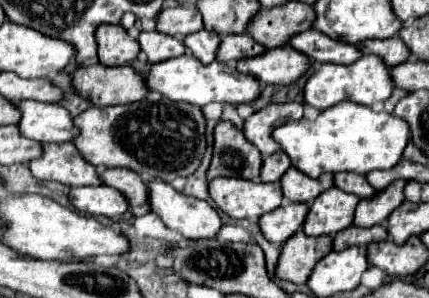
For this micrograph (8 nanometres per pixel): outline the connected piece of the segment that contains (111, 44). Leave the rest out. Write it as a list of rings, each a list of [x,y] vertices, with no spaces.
[[[100,24],[96,28],[96,44],[98,44],[98,58],[104,66],[124,66],[130,64],[140,46],[132,40],[120,24]]]

